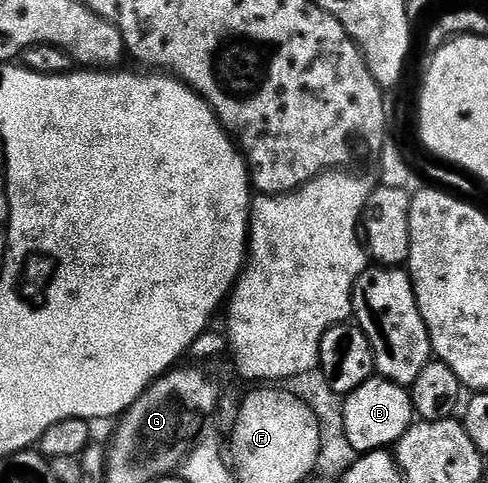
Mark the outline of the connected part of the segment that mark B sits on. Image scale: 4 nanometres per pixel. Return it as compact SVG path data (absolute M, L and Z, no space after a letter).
M378 376L371 377L365 384L361 384L361 388L346 395L343 410L345 434L353 448L359 452L394 447L417 418L410 393L397 383Z

